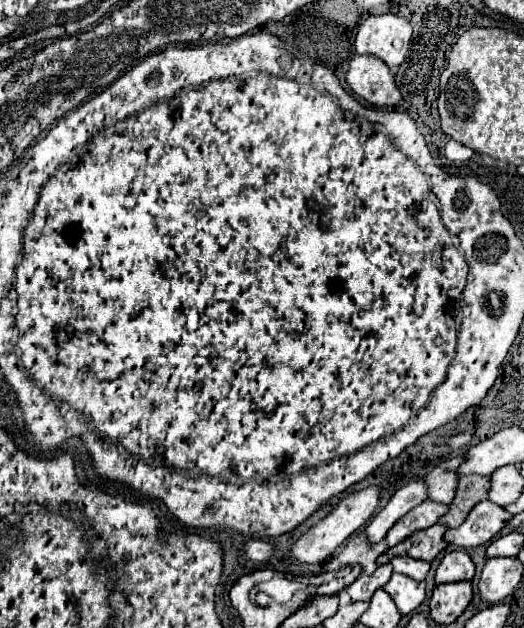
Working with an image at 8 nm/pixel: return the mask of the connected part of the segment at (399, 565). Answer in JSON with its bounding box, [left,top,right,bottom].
[390,557,430,581]

